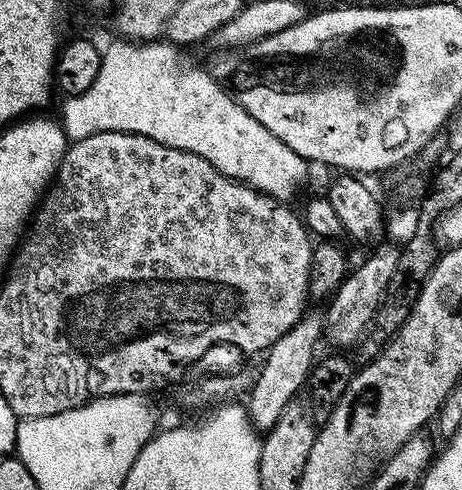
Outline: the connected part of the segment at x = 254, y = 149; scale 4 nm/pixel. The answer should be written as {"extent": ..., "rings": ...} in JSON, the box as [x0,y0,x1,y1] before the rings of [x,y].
{"extent":[59,39,309,202],"rings":[[[115,39],[108,48],[105,47],[101,56],[101,63],[99,73],[93,85],[89,87],[87,92],[83,94],[68,96],[64,101],[63,111],[59,114],[62,127],[65,131],[66,138],[70,142],[77,142],[89,136],[94,136],[95,133],[101,132],[131,132],[133,135],[141,135],[150,137],[153,141],[167,145],[169,148],[183,149],[187,152],[193,152],[197,156],[203,157],[204,160],[210,161],[211,165],[215,165],[217,169],[225,176],[232,179],[237,179],[242,183],[248,184],[249,187],[255,188],[257,191],[263,192],[265,195],[271,196],[281,202],[290,202],[293,200],[295,193],[299,187],[304,183],[307,177],[307,169],[309,169],[308,160],[302,158],[301,155],[295,153],[290,146],[284,145],[279,137],[275,137],[269,129],[264,128],[262,124],[251,116],[241,105],[237,103],[236,98],[219,83],[211,73],[210,75],[201,69],[191,69],[185,63],[182,55],[184,55],[176,44],[168,41],[139,41],[133,42],[126,39]]]}

